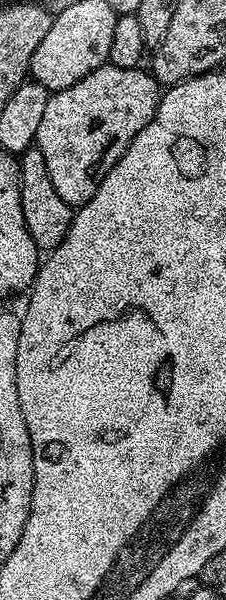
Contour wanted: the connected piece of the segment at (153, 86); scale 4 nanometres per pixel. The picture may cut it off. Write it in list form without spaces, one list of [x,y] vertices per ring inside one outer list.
[[[107,62],[102,67],[92,70],[92,74],[80,78],[80,82],[53,93],[48,106],[44,106],[36,147],[40,154],[44,154],[48,178],[52,178],[52,186],[56,186],[56,194],[60,194],[64,202],[72,206],[88,203],[96,194],[100,182],[104,182],[108,170],[112,170],[112,166],[116,166],[124,150],[128,150],[132,138],[136,138],[136,134],[150,124],[154,111],[158,109],[160,85],[149,71],[142,71],[141,67],[121,68]]]

